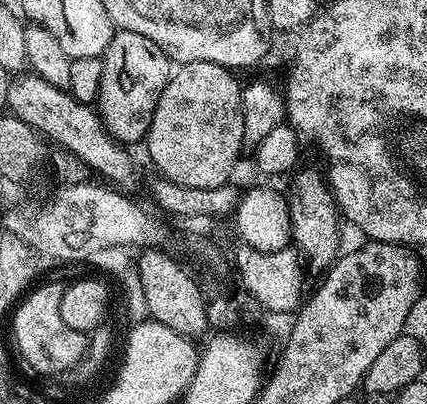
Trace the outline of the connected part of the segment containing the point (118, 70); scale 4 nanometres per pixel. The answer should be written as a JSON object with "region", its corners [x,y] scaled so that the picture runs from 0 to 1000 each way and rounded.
{"region":[[[269,77],[239,139],[239,203],[225,267],[239,304],[279,356],[307,361],[321,347],[323,354],[340,349],[365,252],[375,252],[375,233],[384,233],[400,186],[403,153],[356,94],[316,79]]]}

